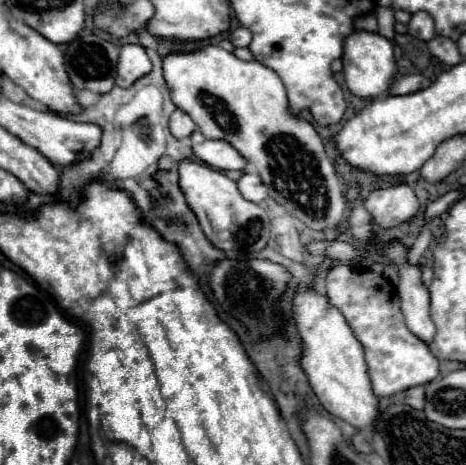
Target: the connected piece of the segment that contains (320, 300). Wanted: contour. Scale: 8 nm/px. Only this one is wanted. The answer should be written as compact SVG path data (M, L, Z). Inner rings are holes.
M301 287L293 299L295 321L303 337L303 359L301 365L309 377L309 383L323 405L333 417L353 425L355 429L371 429L379 417L379 397L373 393L363 345L353 335L345 317L331 307L331 303L317 291Z

